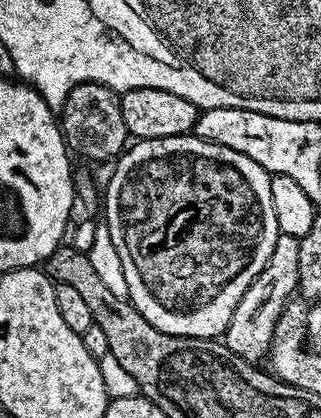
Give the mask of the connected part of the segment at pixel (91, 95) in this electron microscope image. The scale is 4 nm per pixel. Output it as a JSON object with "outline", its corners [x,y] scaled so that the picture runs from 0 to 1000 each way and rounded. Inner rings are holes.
{"outline":[[[240,201],[221,215],[187,261],[187,304],[209,356],[234,376],[259,373],[277,388],[302,388],[380,371],[399,344],[399,318],[374,263],[377,242],[371,222],[321,201]]]}

